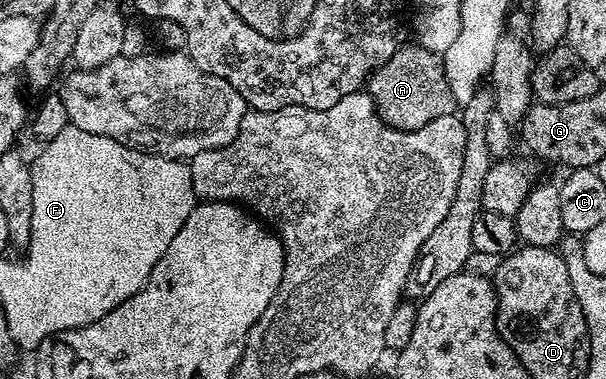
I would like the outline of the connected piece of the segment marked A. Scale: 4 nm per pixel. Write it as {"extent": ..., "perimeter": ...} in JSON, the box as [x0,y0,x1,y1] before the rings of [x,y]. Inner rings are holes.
{"extent":[365,44,457,130],"perimeter":[[[418,44],[410,45],[400,45],[399,50],[393,52],[385,64],[378,66],[365,83],[366,93],[374,100],[379,115],[398,130],[425,128],[425,124],[457,110],[449,80],[445,80],[442,57]]]}

